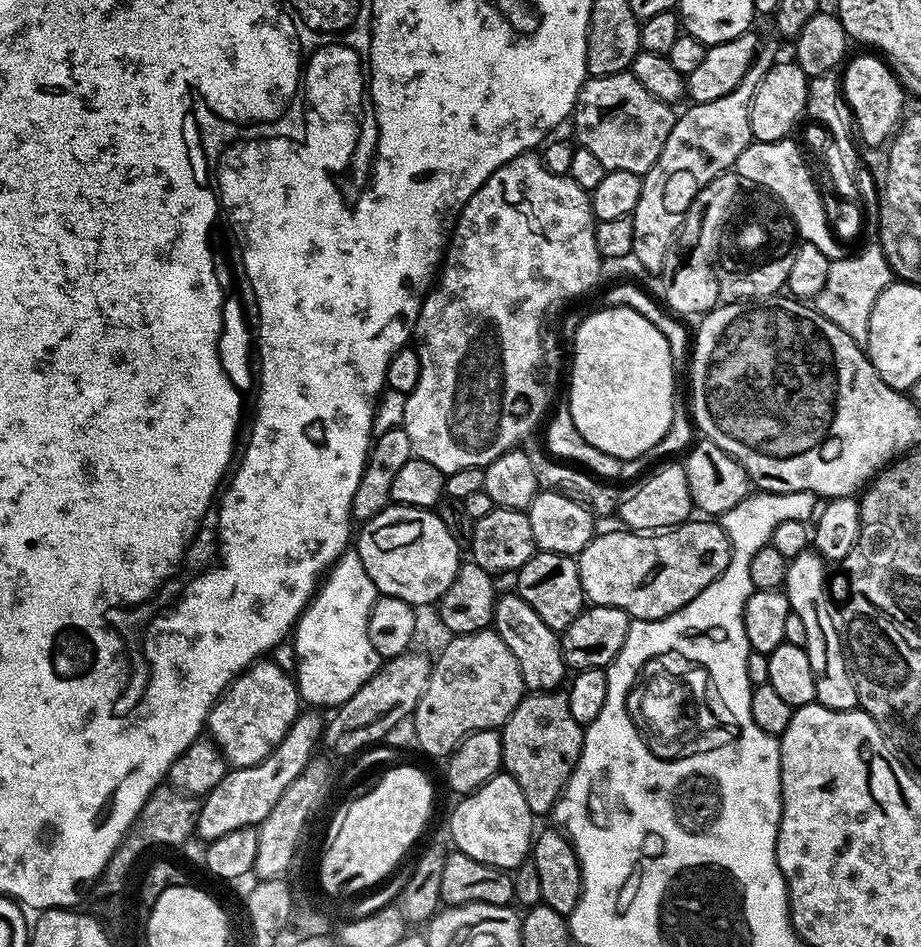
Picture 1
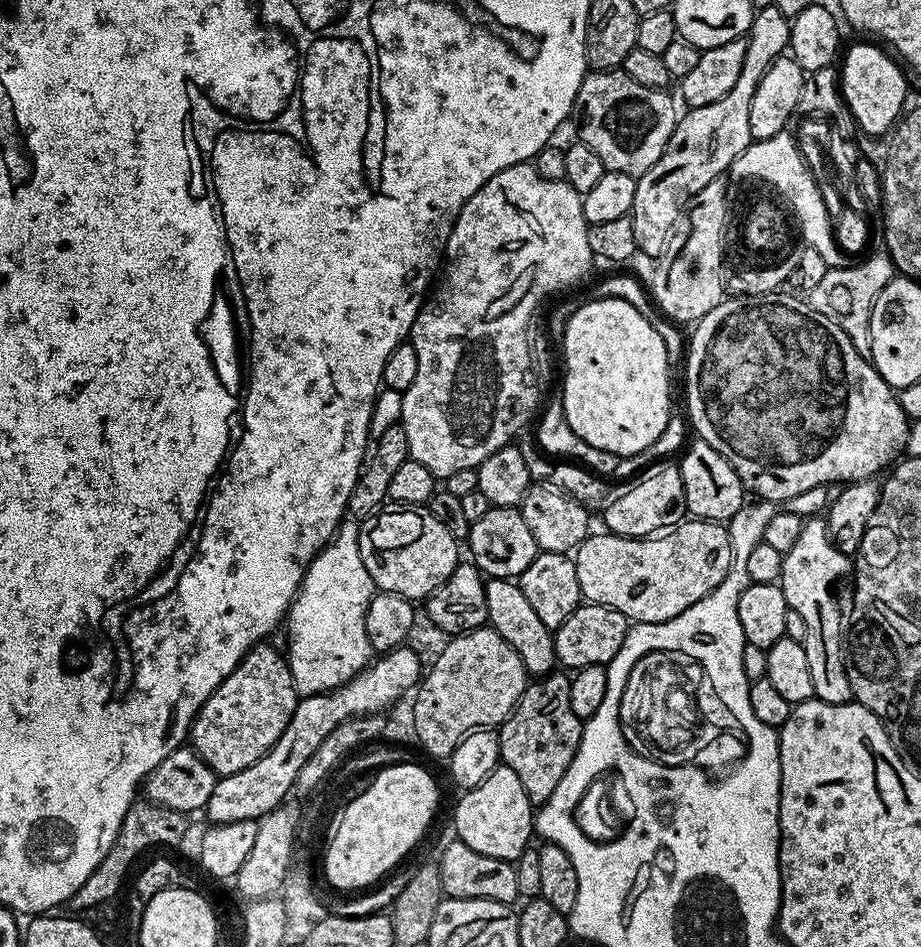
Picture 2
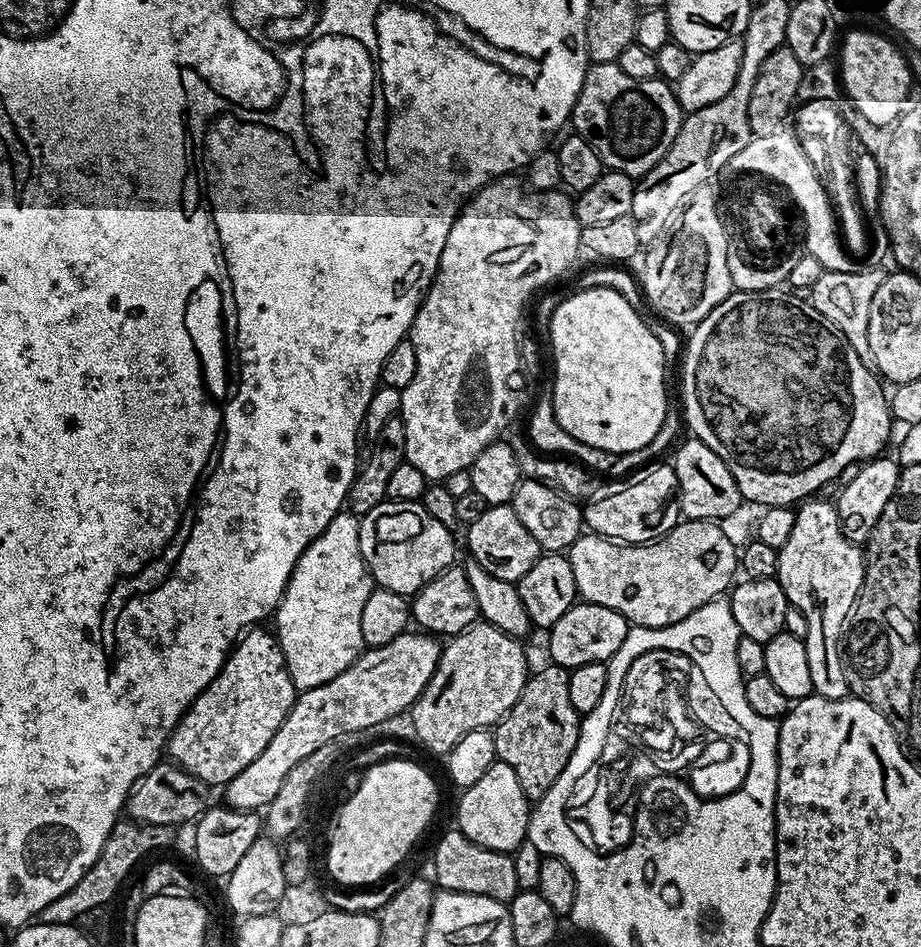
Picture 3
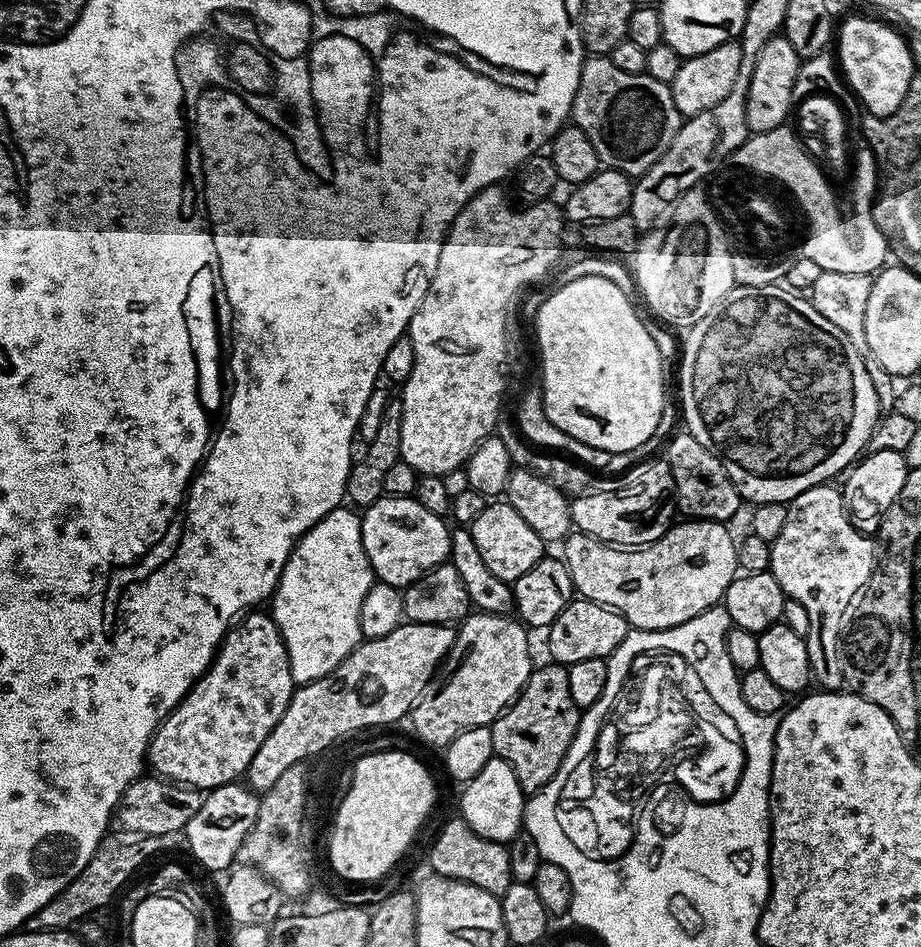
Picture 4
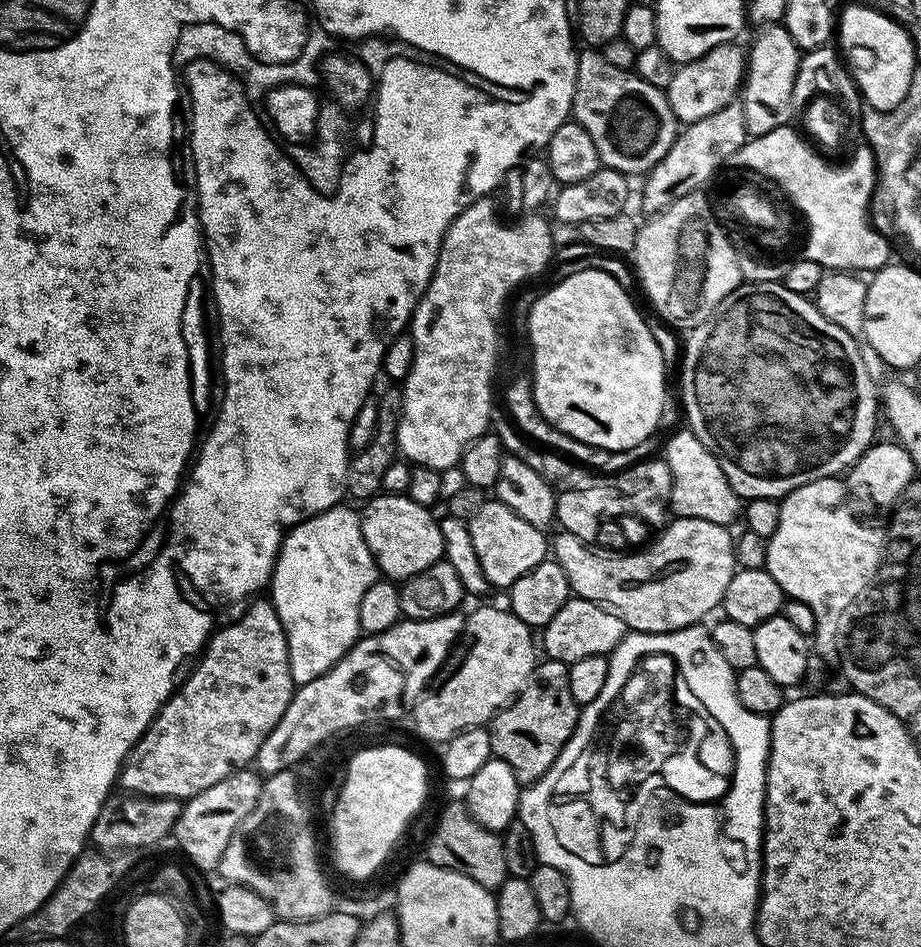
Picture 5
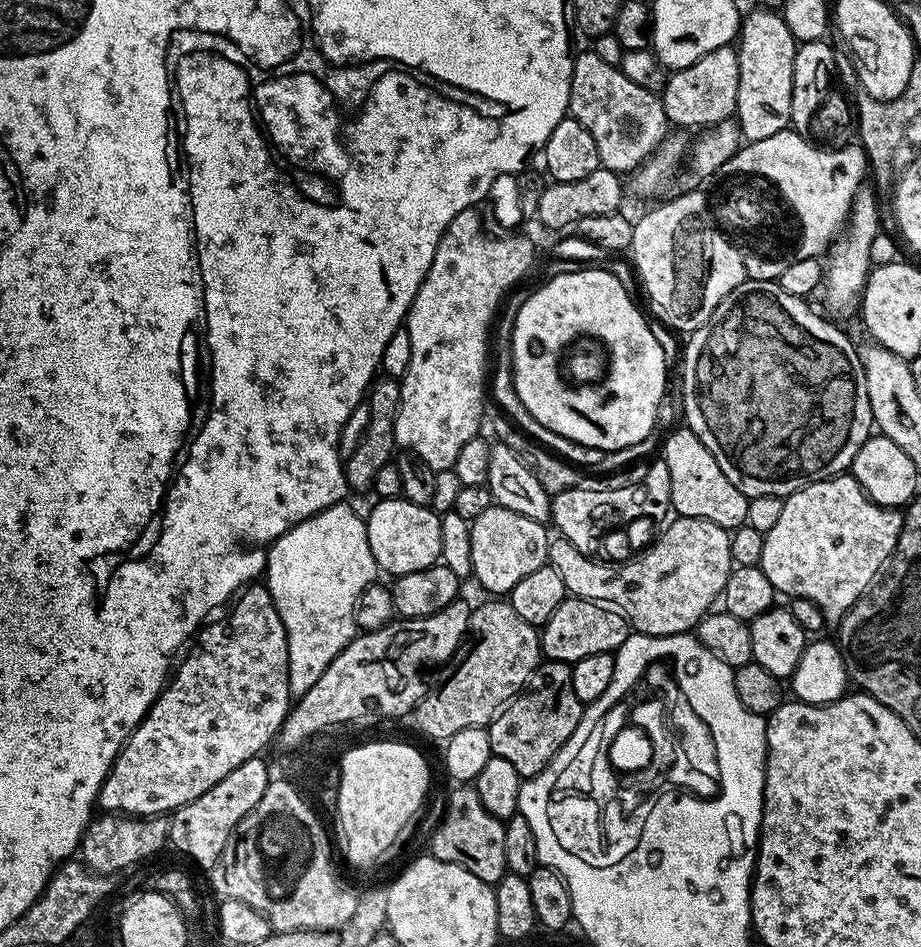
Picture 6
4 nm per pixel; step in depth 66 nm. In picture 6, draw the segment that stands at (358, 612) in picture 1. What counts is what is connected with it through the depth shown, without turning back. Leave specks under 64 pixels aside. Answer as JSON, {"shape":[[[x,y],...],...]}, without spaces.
{"shape":[[[341,502],[298,522],[268,548],[267,576],[266,587],[278,610],[278,618],[282,618],[288,639],[288,690],[293,697],[299,698],[322,678],[326,666],[330,666],[330,662],[334,662],[340,651],[358,635],[354,618],[358,594],[362,594],[362,590],[378,576],[374,554],[370,554],[365,517],[361,513],[359,516],[348,502]]]}

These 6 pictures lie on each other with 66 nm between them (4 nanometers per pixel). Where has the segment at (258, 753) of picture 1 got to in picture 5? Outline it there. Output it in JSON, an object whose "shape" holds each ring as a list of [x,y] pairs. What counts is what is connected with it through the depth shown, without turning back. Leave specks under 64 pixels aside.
{"shape":[[[253,599],[247,605],[249,608],[233,624],[228,624],[225,628],[217,627],[212,635],[208,637],[208,643],[204,645],[198,659],[195,661],[195,664],[197,663],[196,669],[185,680],[183,677],[182,683],[169,696],[168,701],[160,707],[160,711],[157,712],[152,723],[148,725],[148,729],[144,731],[140,741],[134,745],[128,759],[125,760],[124,766],[120,770],[120,779],[118,781],[119,787],[125,793],[134,796],[151,796],[153,798],[167,798],[169,800],[187,802],[192,797],[202,794],[202,790],[210,790],[210,786],[214,786],[214,782],[222,782],[222,778],[247,769],[255,761],[262,742],[270,734],[270,730],[274,730],[274,726],[282,718],[286,706],[292,700],[294,691],[292,671],[290,670],[290,662],[288,661],[288,643],[286,642],[286,634],[282,630],[282,622],[278,618],[276,608],[272,604],[271,599],[260,599]]]}

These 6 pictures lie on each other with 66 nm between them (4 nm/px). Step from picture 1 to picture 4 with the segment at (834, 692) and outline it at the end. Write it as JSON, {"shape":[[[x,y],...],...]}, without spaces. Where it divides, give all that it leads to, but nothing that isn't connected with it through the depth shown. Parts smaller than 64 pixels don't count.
{"shape":[[[831,483],[819,484],[789,500],[786,526],[782,526],[782,534],[770,544],[772,577],[780,583],[787,599],[802,602],[810,617],[810,634],[806,639],[812,680],[824,690],[845,687],[838,662],[842,622],[848,609],[867,588],[878,559],[873,537],[855,528],[844,507],[841,489],[832,487]]]}

